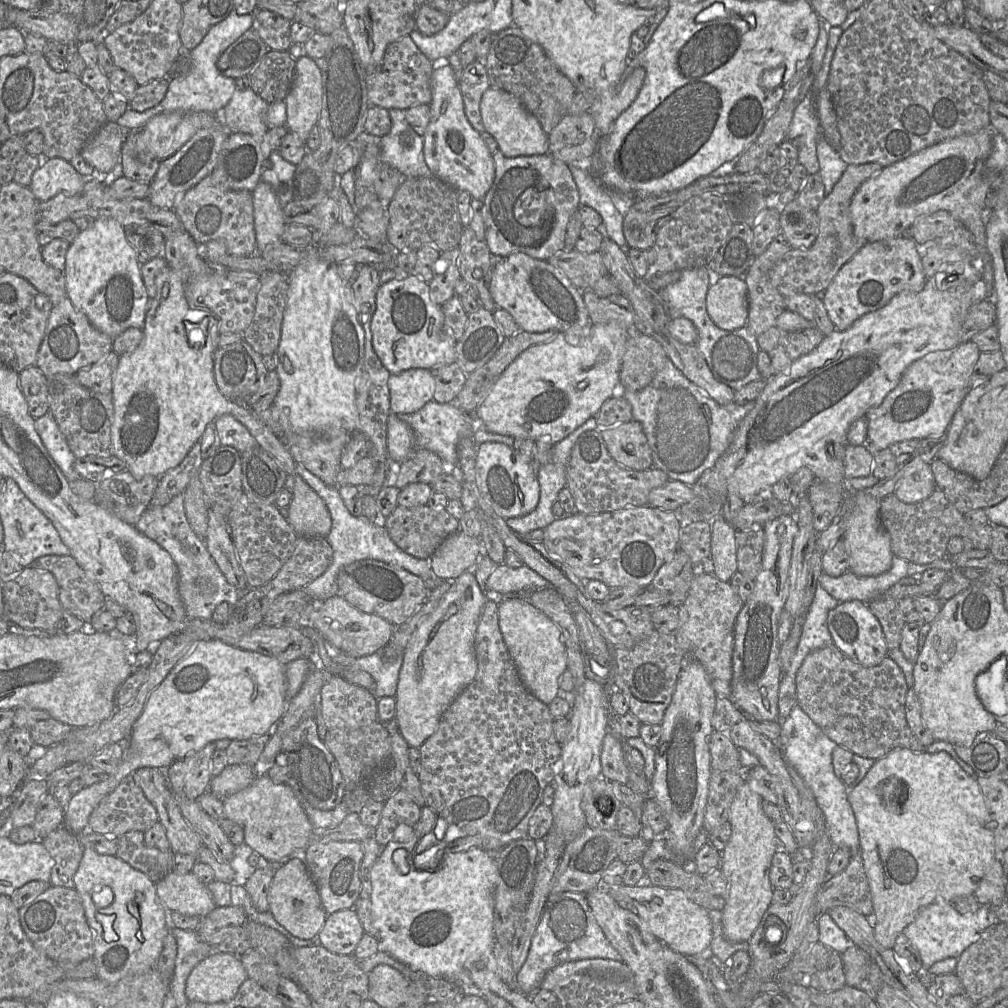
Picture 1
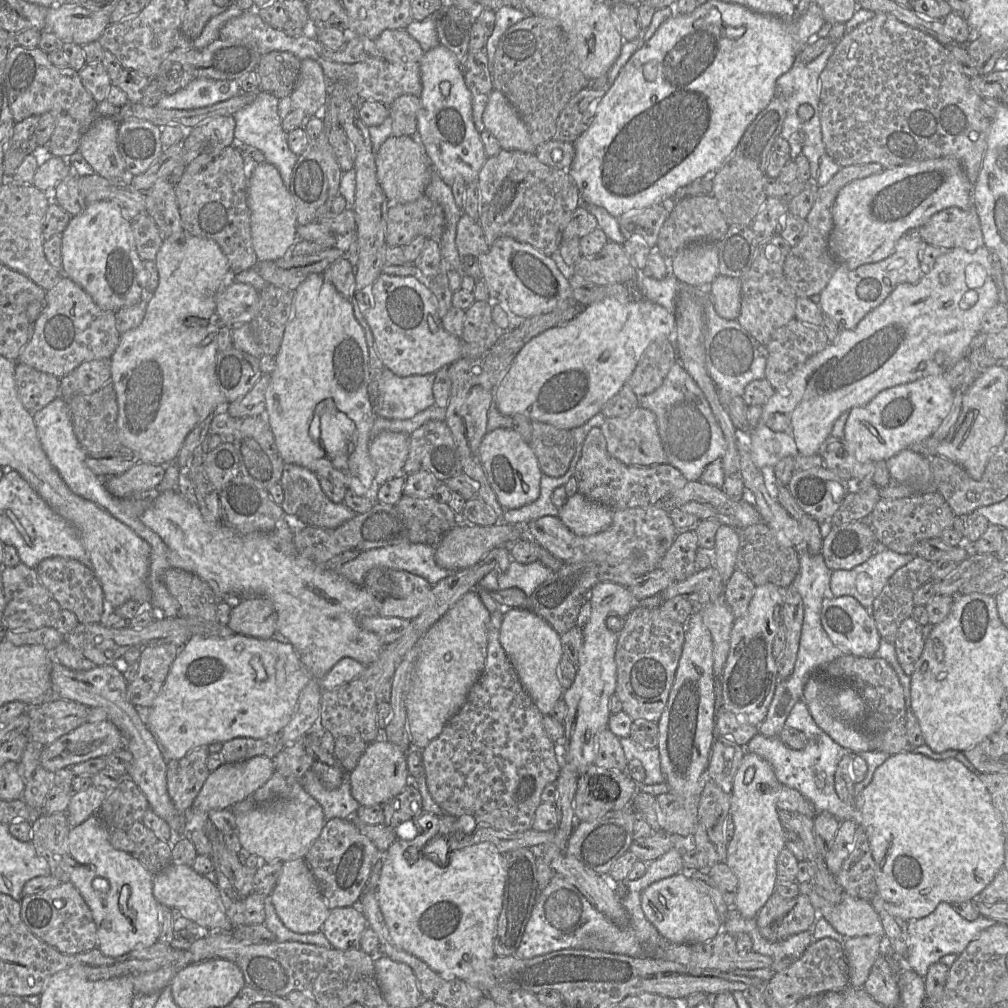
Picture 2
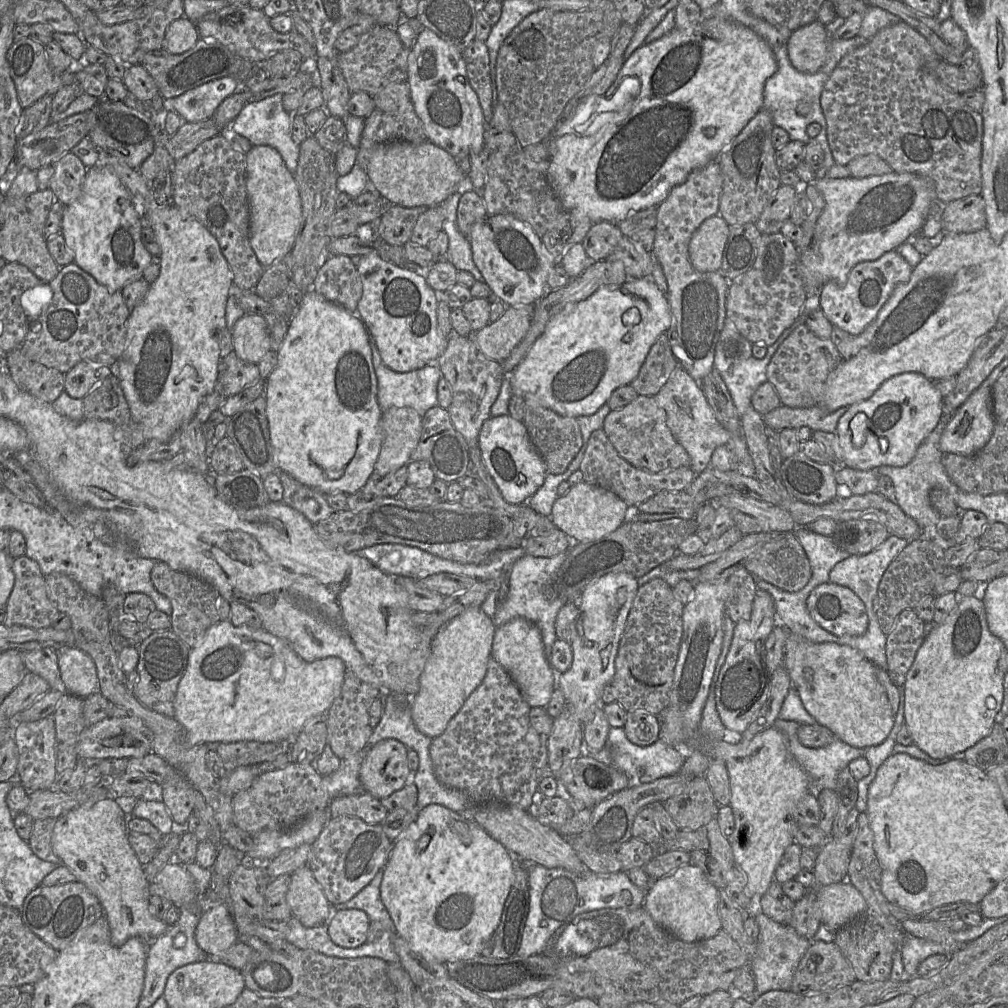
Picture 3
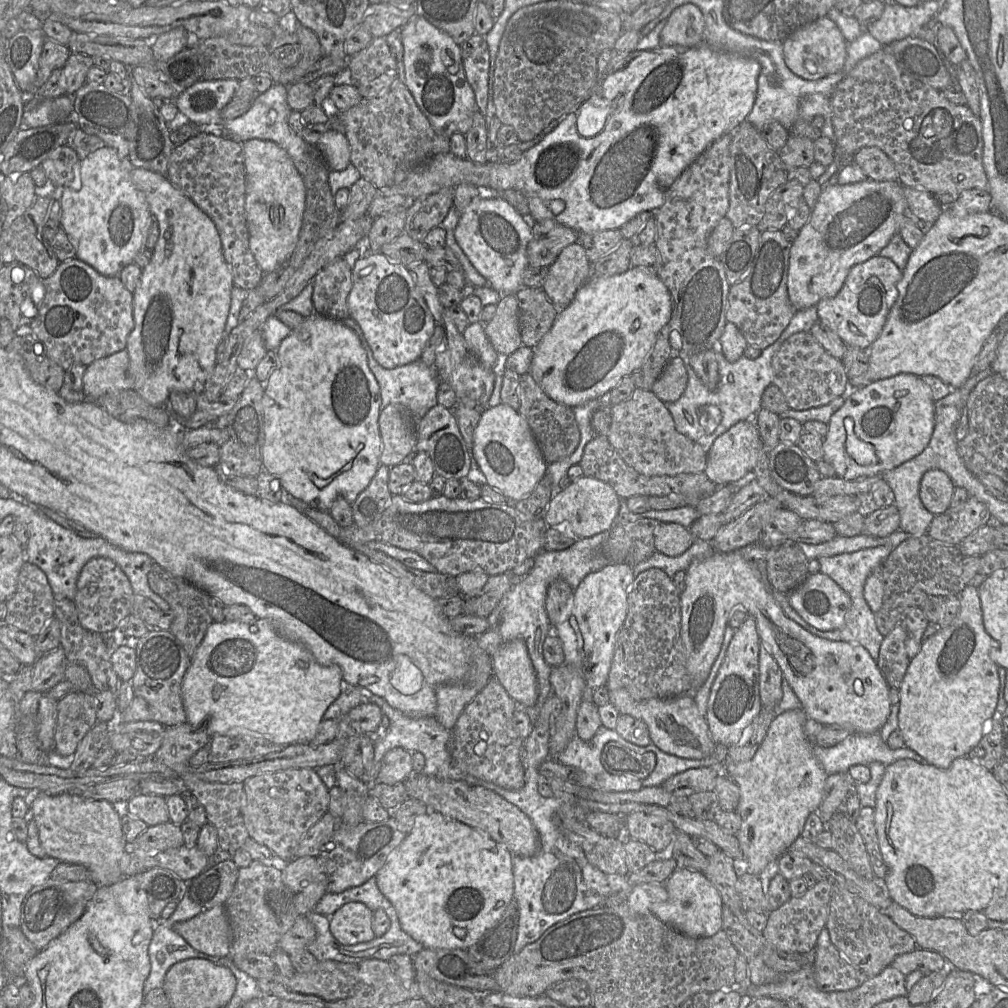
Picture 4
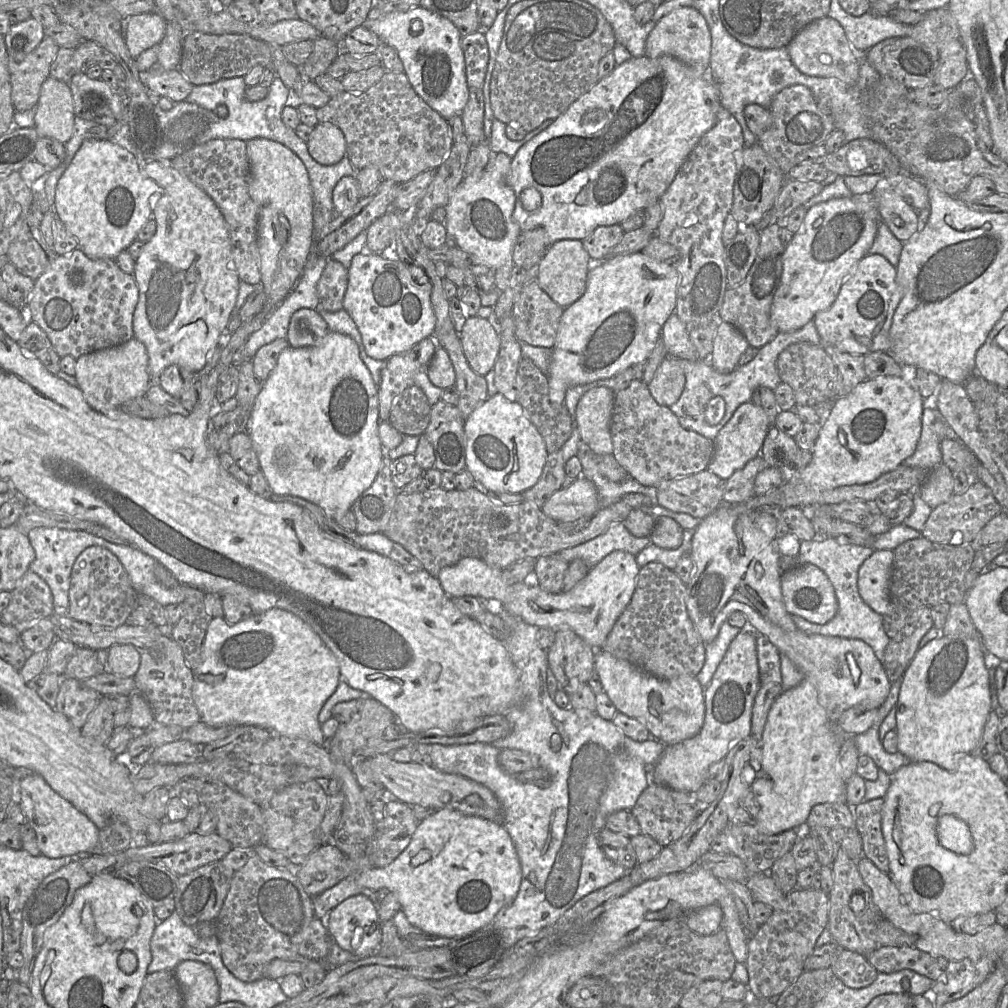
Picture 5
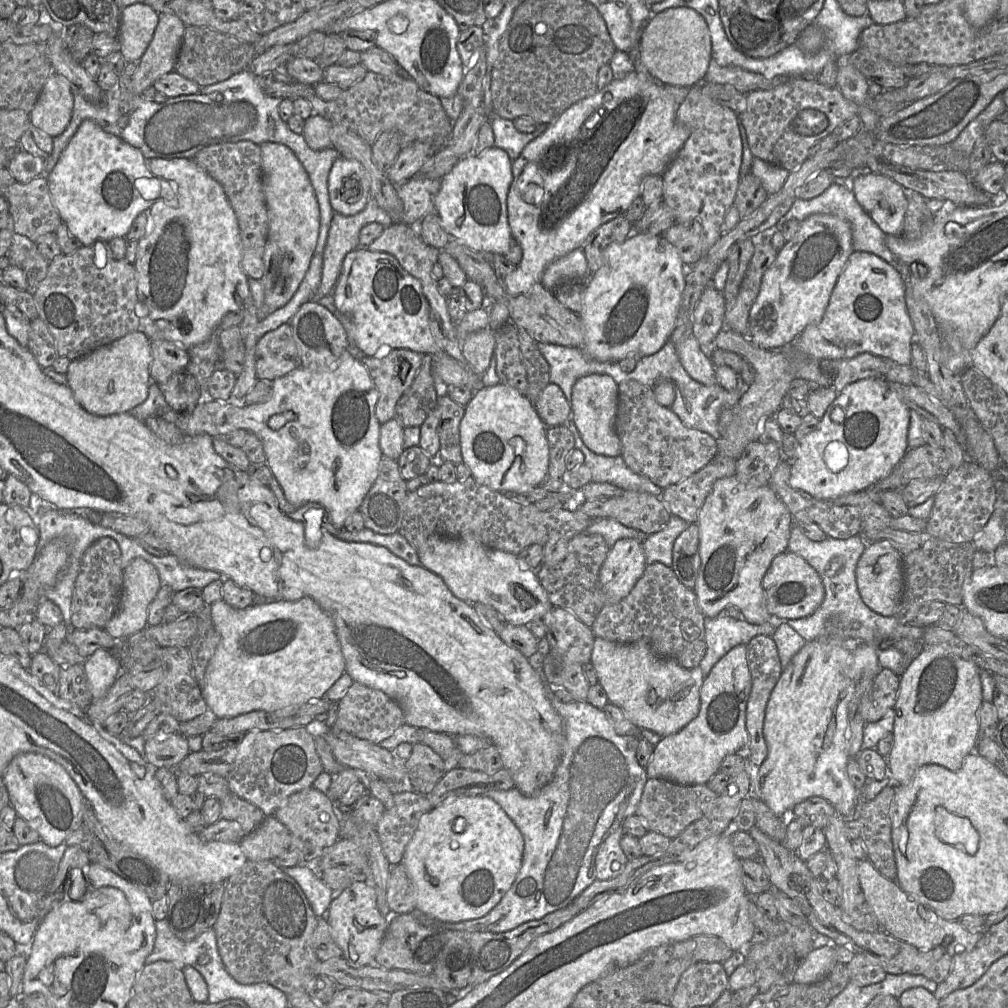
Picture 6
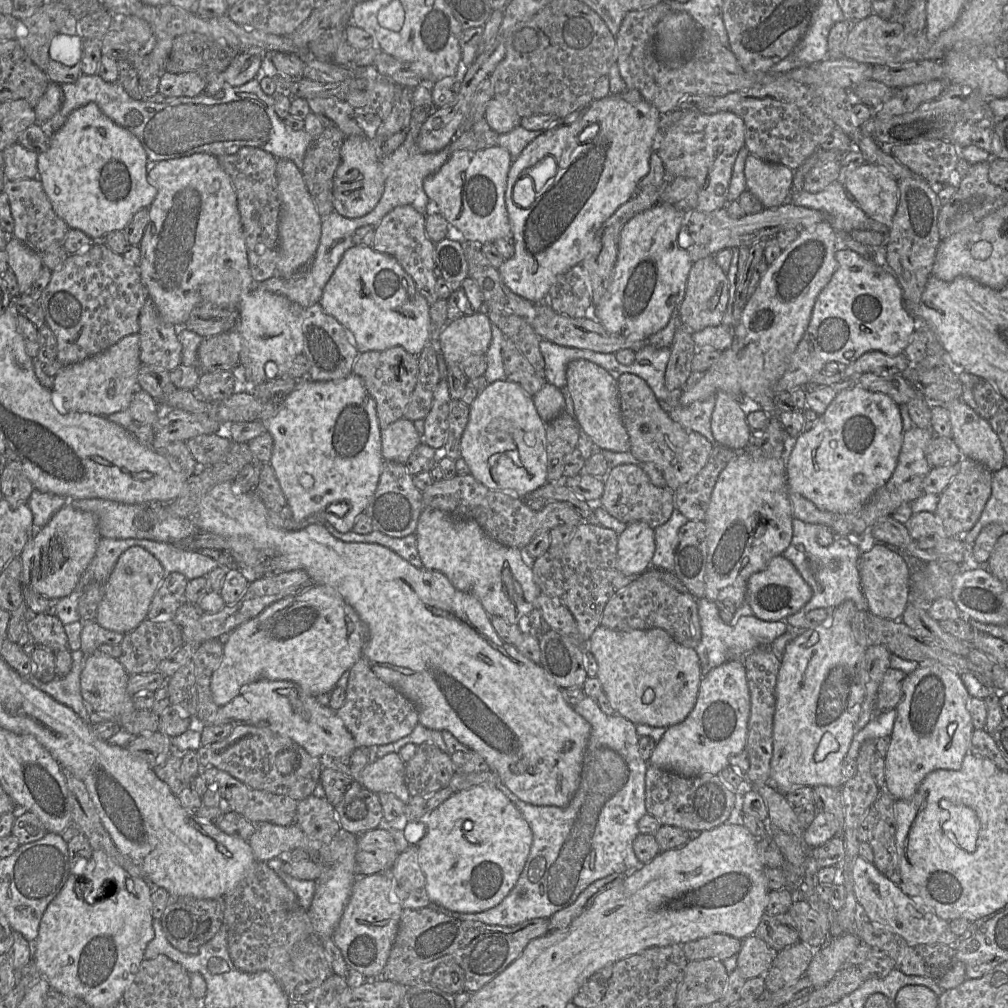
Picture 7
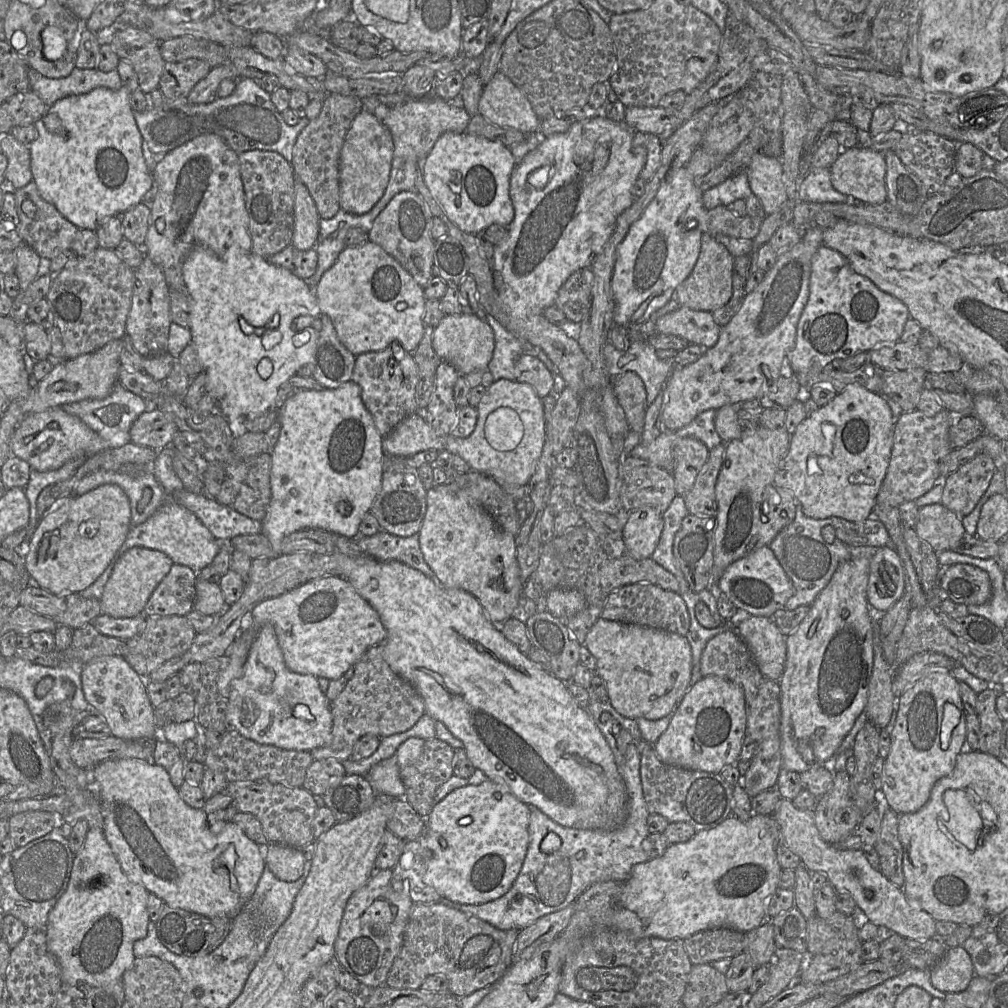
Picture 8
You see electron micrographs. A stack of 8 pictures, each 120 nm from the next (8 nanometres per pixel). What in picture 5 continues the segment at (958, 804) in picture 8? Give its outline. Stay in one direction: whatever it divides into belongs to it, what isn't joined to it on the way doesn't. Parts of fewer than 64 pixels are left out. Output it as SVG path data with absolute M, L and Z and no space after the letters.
M946 814L938 818L937 838L946 849L962 855L973 851L974 844L968 825L960 818Z

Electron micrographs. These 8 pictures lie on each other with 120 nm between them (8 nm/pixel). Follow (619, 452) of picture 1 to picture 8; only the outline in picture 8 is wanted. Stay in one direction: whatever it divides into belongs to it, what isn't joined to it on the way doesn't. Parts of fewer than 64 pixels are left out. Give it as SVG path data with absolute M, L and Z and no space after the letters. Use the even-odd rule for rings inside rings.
M632 371L613 378L613 391L622 407L629 428L642 433L646 405L646 390L641 378ZM692 437L679 438L673 445L673 470L677 495L685 496L708 460L709 449Z

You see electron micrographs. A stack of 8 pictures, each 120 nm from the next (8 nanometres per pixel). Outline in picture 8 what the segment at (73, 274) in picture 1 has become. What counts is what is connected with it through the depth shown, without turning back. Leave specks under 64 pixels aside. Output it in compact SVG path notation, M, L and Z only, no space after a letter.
M122 86L118 90L98 87L86 94L71 95L59 99L53 105L48 107L45 115L41 119L34 123L38 133L37 137L29 144L31 157L30 167L33 176L32 180L35 182L40 196L45 201L55 206L58 212L78 229L90 229L96 231L96 229L110 217L115 215L122 216L124 212L142 202L144 195L152 187L152 173L149 172L143 156L143 139L133 116L134 111L131 108L129 96L130 92L125 86Z

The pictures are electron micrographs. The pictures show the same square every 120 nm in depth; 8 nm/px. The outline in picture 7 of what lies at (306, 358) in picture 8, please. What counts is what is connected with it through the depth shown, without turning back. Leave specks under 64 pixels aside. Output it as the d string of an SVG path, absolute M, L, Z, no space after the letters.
M258 286L243 299L238 312L238 322L233 330L241 337L238 365L232 370L235 374L235 392L245 390L253 394L254 388L267 379L265 363L272 361L278 367L277 378L286 376L286 371L295 357L303 353L302 332L305 308L296 305L287 297L266 291Z

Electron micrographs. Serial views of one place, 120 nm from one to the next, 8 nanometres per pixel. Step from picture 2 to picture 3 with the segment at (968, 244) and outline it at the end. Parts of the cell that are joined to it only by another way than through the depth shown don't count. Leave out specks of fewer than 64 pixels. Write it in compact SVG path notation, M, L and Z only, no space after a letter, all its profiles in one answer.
M981 194L943 205L942 234L972 233L983 228L986 228L986 212Z

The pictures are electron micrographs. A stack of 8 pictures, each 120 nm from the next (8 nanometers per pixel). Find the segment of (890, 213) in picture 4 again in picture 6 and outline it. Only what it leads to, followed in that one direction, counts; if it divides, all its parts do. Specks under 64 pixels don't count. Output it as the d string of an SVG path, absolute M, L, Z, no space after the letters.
M812 214L765 271L759 294L749 313L749 340L765 350L783 350L809 325L817 324L829 303L852 247L849 223L835 215Z

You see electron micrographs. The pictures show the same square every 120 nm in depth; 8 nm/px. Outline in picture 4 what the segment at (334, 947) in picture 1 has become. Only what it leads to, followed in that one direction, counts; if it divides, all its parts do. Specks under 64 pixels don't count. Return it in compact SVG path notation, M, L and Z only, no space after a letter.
M349 902L339 908L333 915L327 916L333 937L342 945L355 945L369 942L375 938L372 929L374 912L360 902Z

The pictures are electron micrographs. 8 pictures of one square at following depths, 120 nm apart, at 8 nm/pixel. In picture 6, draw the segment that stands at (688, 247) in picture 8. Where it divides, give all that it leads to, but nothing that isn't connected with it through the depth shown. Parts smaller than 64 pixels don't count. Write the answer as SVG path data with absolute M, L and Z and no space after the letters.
M632 233L622 242L613 242L604 251L601 267L591 274L583 294L582 308L579 315L584 326L584 344L582 349L589 357L599 361L620 361L626 357L649 356L659 351L670 340L676 317L681 304L682 293L686 282L686 265L683 263L678 250L662 235Z

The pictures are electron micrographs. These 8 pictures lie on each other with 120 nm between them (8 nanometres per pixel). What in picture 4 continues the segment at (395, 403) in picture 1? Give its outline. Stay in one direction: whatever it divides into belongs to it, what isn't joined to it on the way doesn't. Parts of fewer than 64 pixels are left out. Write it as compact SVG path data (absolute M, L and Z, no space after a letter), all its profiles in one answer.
M350 316L340 321L358 335L361 344L366 351L369 368L373 372L380 387L380 396L382 400L381 409L390 404L399 403L403 405L409 413L422 418L431 408L438 404L437 392L441 380L439 379L435 367L429 367L422 361L417 360L393 369L386 369L373 357L372 350L357 322Z

